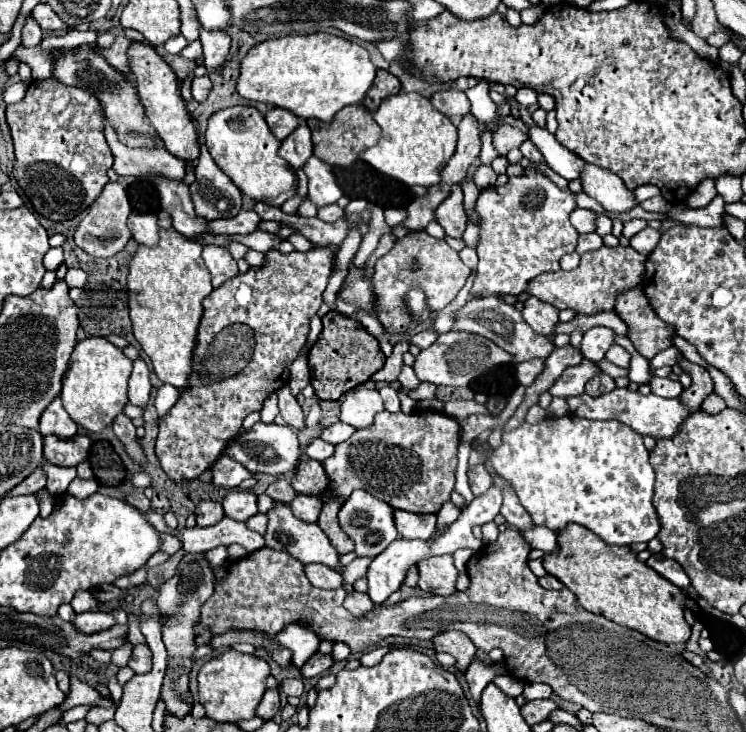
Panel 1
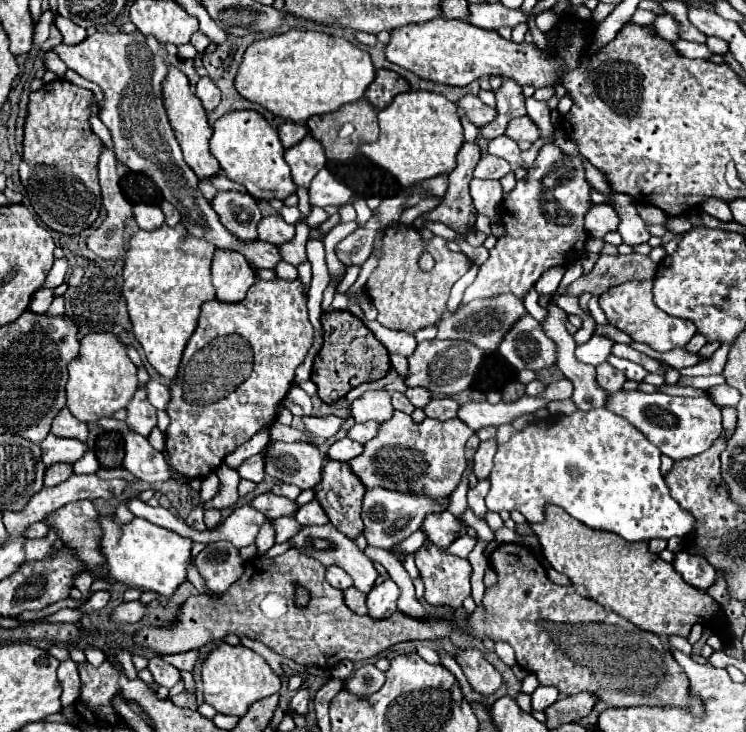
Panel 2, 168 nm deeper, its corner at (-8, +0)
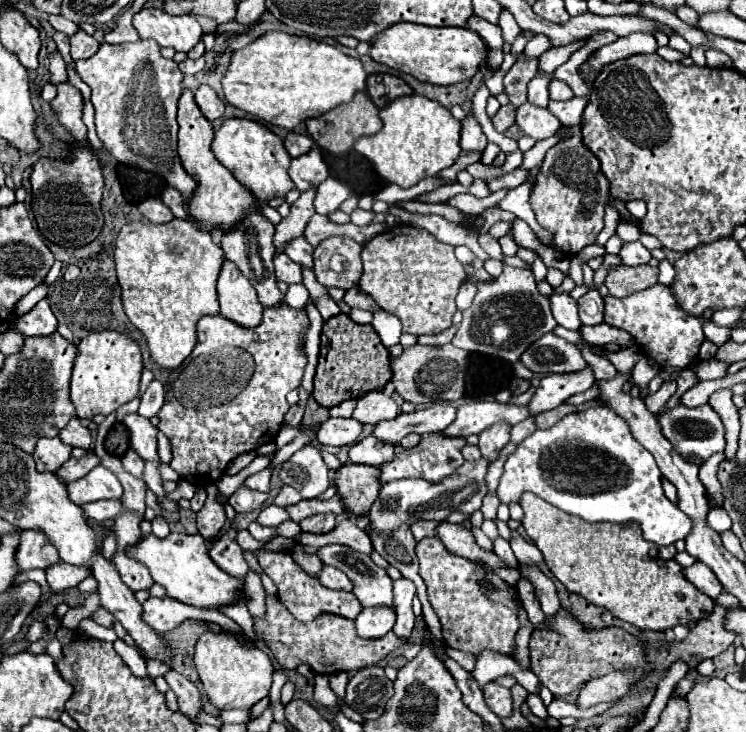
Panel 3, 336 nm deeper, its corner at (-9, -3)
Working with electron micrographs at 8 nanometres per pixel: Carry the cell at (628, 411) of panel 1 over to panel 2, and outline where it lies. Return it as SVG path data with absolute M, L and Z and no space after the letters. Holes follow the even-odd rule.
M618 391L610 395L608 405L614 413L628 419L640 429L662 455L680 461L706 451L722 433L720 409L706 397L670 397L664 393L642 393L642 391Z

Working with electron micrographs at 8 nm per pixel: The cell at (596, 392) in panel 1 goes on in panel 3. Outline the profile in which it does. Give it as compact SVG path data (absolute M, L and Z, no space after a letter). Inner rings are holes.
M577 344L581 348L581 354L583 358L587 360L587 364L593 368L593 374L595 374L595 380L611 380L617 376L617 370L615 366L607 360L607 358L601 358L601 356L595 356L589 348L585 348L583 344Z

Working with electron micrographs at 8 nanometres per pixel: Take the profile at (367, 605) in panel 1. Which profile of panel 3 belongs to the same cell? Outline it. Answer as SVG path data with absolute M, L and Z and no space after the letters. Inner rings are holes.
M257 550L257 558L265 574L275 582L279 588L279 600L285 604L285 608L301 622L311 622L319 612L331 612L339 616L347 616L355 620L355 616L363 610L359 600L355 600L353 592L343 592L343 590L329 590L321 586L317 580L307 576L291 558L289 550L283 552L267 552L267 550Z

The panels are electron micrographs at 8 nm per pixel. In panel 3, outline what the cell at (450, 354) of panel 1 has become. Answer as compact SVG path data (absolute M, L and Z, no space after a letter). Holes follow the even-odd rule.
M415 344L411 348L405 348L403 354L391 362L391 370L395 368L393 376L395 390L407 402L413 402L417 406L431 404L431 400L459 400L465 392L467 360L469 352L463 352L453 344L443 344L443 346Z

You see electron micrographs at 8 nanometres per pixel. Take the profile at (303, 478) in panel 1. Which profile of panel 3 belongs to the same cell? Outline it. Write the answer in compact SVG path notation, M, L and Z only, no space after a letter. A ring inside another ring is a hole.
M345 464L335 472L337 496L347 506L349 518L359 518L369 512L381 488L377 476L379 470L367 464Z

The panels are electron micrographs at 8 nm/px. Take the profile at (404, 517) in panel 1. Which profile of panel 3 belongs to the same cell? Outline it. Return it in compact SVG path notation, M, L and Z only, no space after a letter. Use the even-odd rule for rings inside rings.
M439 522L437 524L437 536L447 546L451 554L469 558L469 560L481 560L489 566L505 566L501 558L497 558L495 552L485 552L477 546L471 530L467 530L463 524L453 524L453 522Z

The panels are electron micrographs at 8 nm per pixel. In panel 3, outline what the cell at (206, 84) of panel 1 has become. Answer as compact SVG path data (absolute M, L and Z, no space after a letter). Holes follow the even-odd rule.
M199 86L199 90L195 92L195 102L197 102L197 106L201 108L201 112L207 120L213 122L213 120L223 116L225 104L211 86Z

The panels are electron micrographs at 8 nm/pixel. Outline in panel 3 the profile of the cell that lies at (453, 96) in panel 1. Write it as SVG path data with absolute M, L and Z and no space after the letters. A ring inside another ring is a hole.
M511 104L501 106L501 108L499 108L499 112L491 118L491 122L493 122L495 130L503 134L509 126L513 126L513 124L515 124L515 108L513 108Z

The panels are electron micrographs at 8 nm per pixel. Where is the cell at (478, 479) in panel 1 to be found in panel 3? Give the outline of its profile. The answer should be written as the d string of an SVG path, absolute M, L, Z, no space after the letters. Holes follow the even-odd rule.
M495 424L489 430L479 434L477 446L479 446L485 460L489 460L489 462L497 460L501 448L509 442L509 430L511 430L511 426L507 426L507 424Z

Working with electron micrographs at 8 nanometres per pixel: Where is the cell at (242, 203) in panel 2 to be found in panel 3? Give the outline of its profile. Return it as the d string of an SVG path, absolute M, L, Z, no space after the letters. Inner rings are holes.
M251 212L243 220L239 220L239 224L233 224L231 228L227 228L221 240L221 248L225 256L233 260L237 268L243 272L243 276L251 282L263 306L277 306L283 302L283 294L277 288L277 278L273 272L273 256L275 256L273 234L275 234L275 226L265 216Z

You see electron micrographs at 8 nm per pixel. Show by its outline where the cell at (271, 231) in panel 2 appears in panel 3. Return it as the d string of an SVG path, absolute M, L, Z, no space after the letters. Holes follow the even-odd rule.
M299 236L299 240L291 240L291 244L287 244L285 248L285 254L299 266L313 266L313 246L305 240L305 236Z

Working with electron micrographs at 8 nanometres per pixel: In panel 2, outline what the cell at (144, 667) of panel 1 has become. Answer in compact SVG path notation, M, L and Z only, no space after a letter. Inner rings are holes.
M152 657L150 663L148 663L148 669L150 669L150 673L154 675L156 685L164 685L164 687L168 687L168 689L174 687L174 685L182 679L180 671L178 671L176 667L168 665L166 661L162 661L160 657Z

